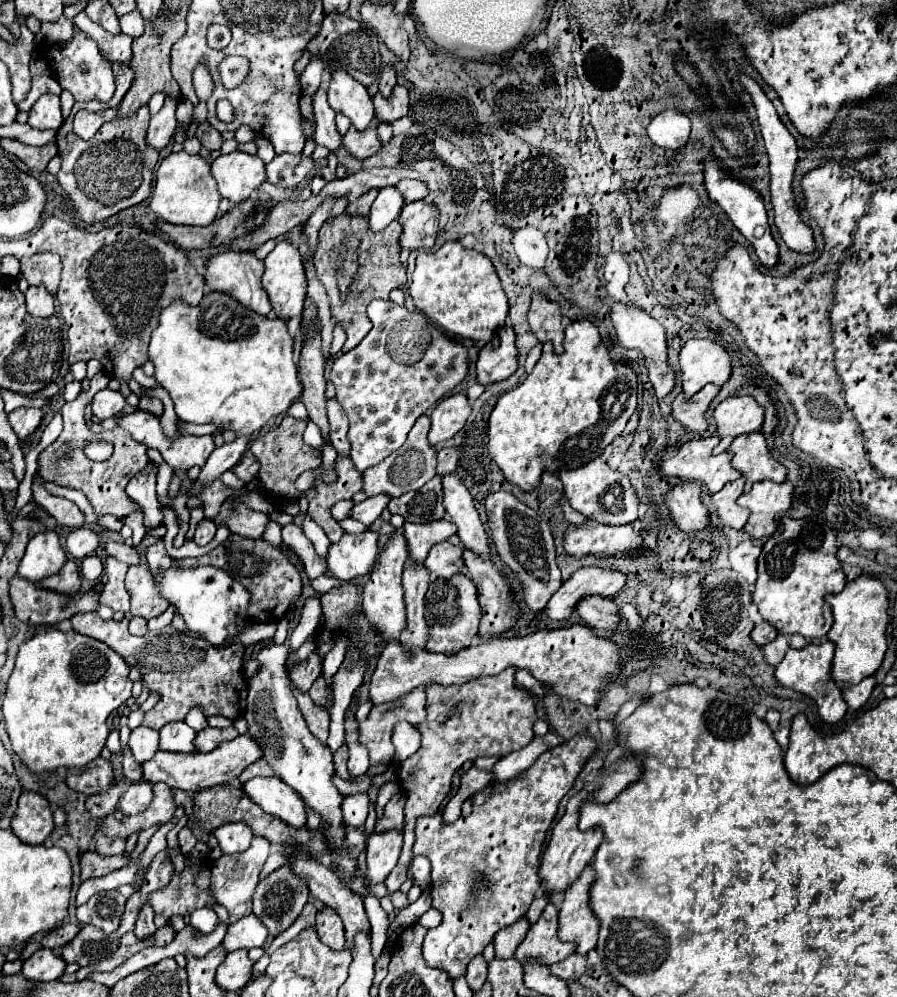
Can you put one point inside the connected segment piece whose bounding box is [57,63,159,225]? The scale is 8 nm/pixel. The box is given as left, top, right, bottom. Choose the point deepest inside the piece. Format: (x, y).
(100, 181)

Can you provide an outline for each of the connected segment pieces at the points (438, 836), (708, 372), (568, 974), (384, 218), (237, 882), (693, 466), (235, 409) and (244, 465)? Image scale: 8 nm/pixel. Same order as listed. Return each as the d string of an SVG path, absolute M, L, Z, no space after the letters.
M577 733L573 739L545 751L521 777L513 777L509 783L491 783L477 791L471 797L473 811L467 817L459 817L455 823L443 823L443 813L439 811L431 816L417 819L415 827L415 855L429 857L433 865L433 907L443 913L443 921L439 927L429 929L425 943L423 943L423 957L429 967L437 967L447 971L453 979L465 975L469 961L479 955L489 941L493 941L495 933L519 917L523 917L537 895L541 881L537 877L537 869L541 865L539 853L545 841L545 833L557 815L559 801L567 795L573 787L579 771L595 755L599 749L597 741L589 733Z
M689 339L679 353L679 371L685 397L693 397L707 383L725 385L731 377L731 357L727 351L707 339Z
M573 953L567 959L551 965L551 971L553 971L553 975L561 977L563 981L575 981L585 973L585 967L587 967L587 957Z
M383 187L379 189L377 199L371 205L371 213L369 213L369 227L373 231L381 231L385 229L391 221L395 221L403 209L403 195L395 189L395 187Z
M255 837L251 847L237 855L221 855L211 867L211 893L219 905L229 911L229 923L239 921L251 913L251 897L259 883L259 871L269 855L269 841L263 837Z
M719 437L693 439L681 445L675 457L669 457L661 465L665 477L687 477L687 481L701 481L709 487L709 493L717 493L725 483L739 479L741 473L731 467L731 451L713 455L713 447L719 445Z
M207 291L197 307L181 299L167 305L163 313L159 313L157 329L151 333L149 361L155 365L153 377L171 395L175 413L181 421L215 423L223 429L233 429L237 435L259 431L273 417L285 413L303 391L293 361L293 339L287 333L285 321L253 313L239 301L233 301L229 293Z
M247 451L243 455L243 459L233 467L233 473L241 479L241 477L249 477L249 479L255 479L257 473L259 473L259 461L253 457L251 451Z

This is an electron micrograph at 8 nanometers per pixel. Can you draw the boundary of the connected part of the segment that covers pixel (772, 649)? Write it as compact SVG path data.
M777 635L769 645L761 647L761 651L763 651L765 661L769 665L777 667L781 663L781 657L785 655L787 649L801 649L805 645L807 645L807 641L801 635Z

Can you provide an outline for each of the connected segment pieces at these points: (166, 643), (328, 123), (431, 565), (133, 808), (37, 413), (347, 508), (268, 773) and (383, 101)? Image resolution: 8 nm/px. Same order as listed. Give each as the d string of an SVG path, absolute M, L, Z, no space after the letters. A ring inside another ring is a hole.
M81 613L71 619L73 629L81 635L103 641L113 651L125 657L129 667L141 671L141 683L149 693L159 693L159 703L145 713L141 725L159 731L167 723L183 721L189 709L199 707L205 717L223 715L229 719L239 719L247 707L247 681L243 675L243 645L235 643L223 649L207 645L203 639L193 639L179 633L171 625L159 631L147 631L143 637L135 637L127 629L127 621L103 621L97 613Z
M319 89L313 95L313 113L317 119L317 131L315 131L317 145L327 147L329 151L337 151L343 145L343 137L335 127L335 111L327 103L325 89Z
M449 541L433 545L423 565L429 569L429 573L433 573L439 579L453 577L455 573L463 571L461 545L451 545Z
M149 781L131 783L129 789L127 789L127 793L123 795L123 799L117 805L119 811L123 815L137 815L137 813L141 813L149 805L149 801L153 797L151 787L153 787L153 783L149 783Z
M19 407L9 413L9 423L11 423L13 431L17 433L17 437L29 437L41 425L41 421L43 421L41 409Z
M342 500L334 504L331 508L331 515L337 521L341 521L349 517L349 513L353 508L352 500Z
M261 759L261 761L255 761L253 765L249 765L241 775L239 775L239 781L241 781L241 785L243 783L247 783L249 779L253 779L253 777L273 777L275 773L273 773L273 769L269 767L269 763L265 761L265 759Z
M395 85L393 93L389 97L379 97L379 93L377 93L373 97L373 105L375 105L375 115L381 121L393 123L395 119L401 119L403 115L407 115L407 109L409 109L407 89L401 85Z

